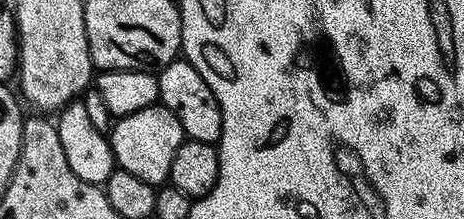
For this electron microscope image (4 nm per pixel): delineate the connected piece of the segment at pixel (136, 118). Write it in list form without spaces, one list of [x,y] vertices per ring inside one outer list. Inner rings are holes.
[[[154,105],[147,109],[139,109],[139,113],[122,115],[116,120],[113,132],[107,138],[116,166],[122,171],[134,174],[140,181],[152,185],[161,185],[170,178],[172,161],[181,143],[186,141],[183,125],[179,125],[179,117],[171,113],[171,109]]]

